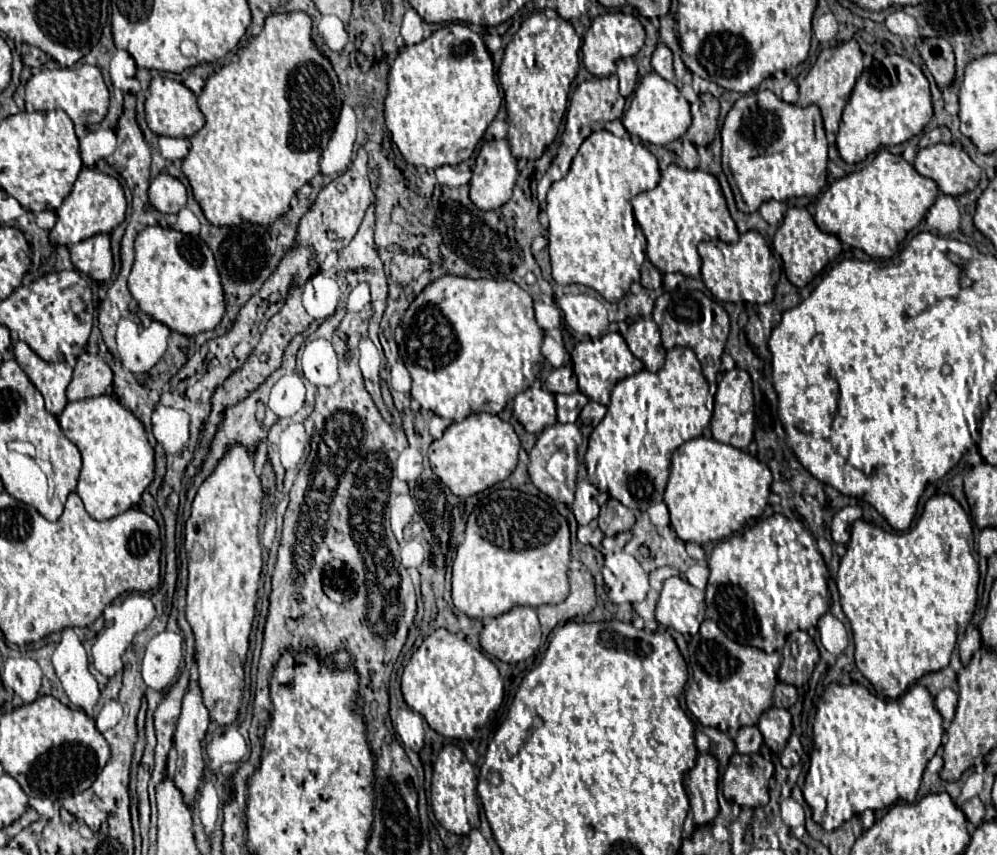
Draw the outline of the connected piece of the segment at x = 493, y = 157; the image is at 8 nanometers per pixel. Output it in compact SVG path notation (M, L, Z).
M489 140L481 146L471 178L471 200L481 210L501 208L517 182L517 160L511 154L509 140Z

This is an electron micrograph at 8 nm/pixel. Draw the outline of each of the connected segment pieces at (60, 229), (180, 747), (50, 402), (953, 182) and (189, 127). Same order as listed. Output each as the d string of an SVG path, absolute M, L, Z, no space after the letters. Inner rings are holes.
M83 166L71 194L63 200L63 204L55 210L57 212L57 224L51 230L51 242L71 246L77 244L89 236L111 232L117 224L123 222L127 210L127 200L123 194L123 188L117 178L99 172L97 168Z
M195 684L185 692L185 698L181 700L181 716L177 720L177 730L175 730L175 746L177 746L177 768L175 768L175 782L177 788L183 792L187 802L193 802L201 778L203 778L203 770L205 770L205 760L203 760L203 748L201 742L205 738L209 726L209 712L203 704L201 698L201 688Z
M21 340L13 344L13 356L29 376L33 386L43 394L45 408L53 416L59 416L67 406L65 390L71 382L73 368L67 362L45 362L43 358L33 354L33 350Z
M953 144L919 148L913 166L921 176L935 180L939 190L949 196L973 190L981 178L981 168L969 158L967 152Z
M157 76L151 80L149 96L145 100L145 120L155 134L177 136L177 138L191 138L205 124L205 116L197 106L197 96L185 84L165 76Z

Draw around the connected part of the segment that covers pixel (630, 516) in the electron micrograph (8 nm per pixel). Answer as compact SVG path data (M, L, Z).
M609 498L603 506L601 506L601 514L599 514L599 528L603 530L605 536L615 536L619 532L630 530L635 524L636 518L633 512L623 506L621 502Z

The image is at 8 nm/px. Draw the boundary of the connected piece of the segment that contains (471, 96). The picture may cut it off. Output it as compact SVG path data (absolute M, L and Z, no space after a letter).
M457 22L445 24L419 44L405 46L395 58L387 82L389 90L385 98L385 122L389 132L393 132L393 142L409 164L423 166L427 170L435 170L445 164L457 166L459 162L467 160L501 106L493 60L483 38L469 26Z

